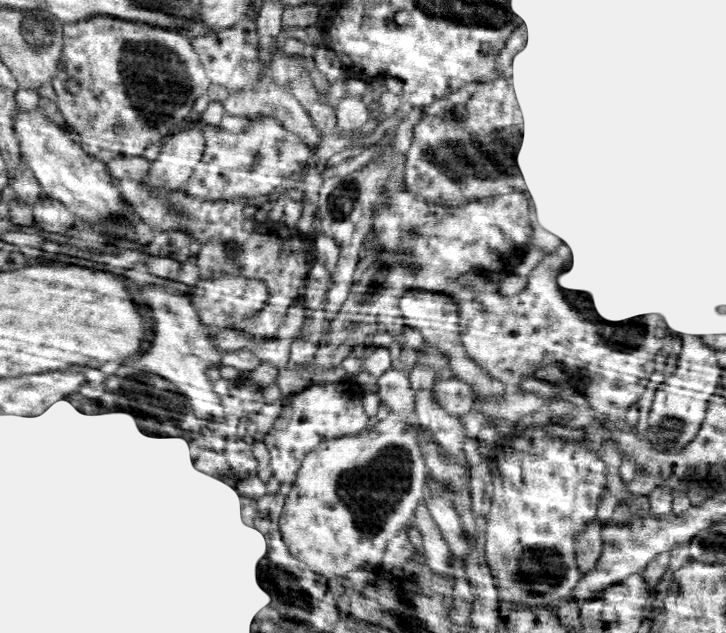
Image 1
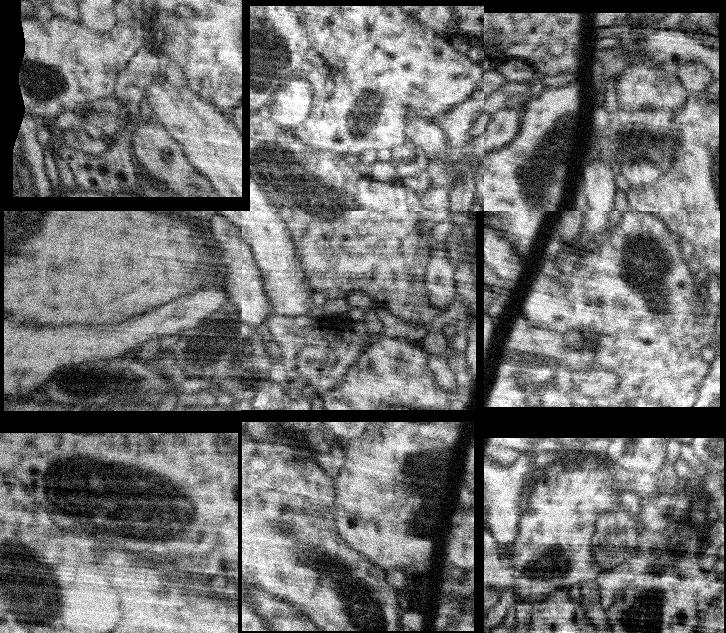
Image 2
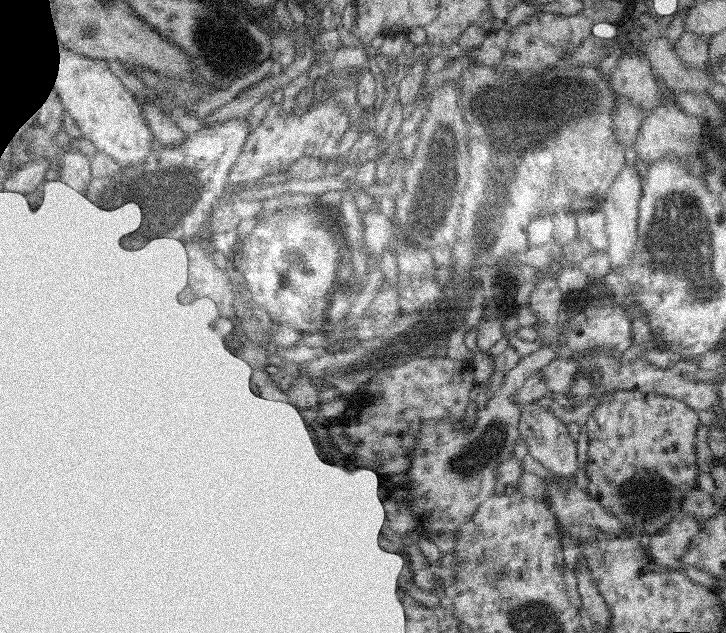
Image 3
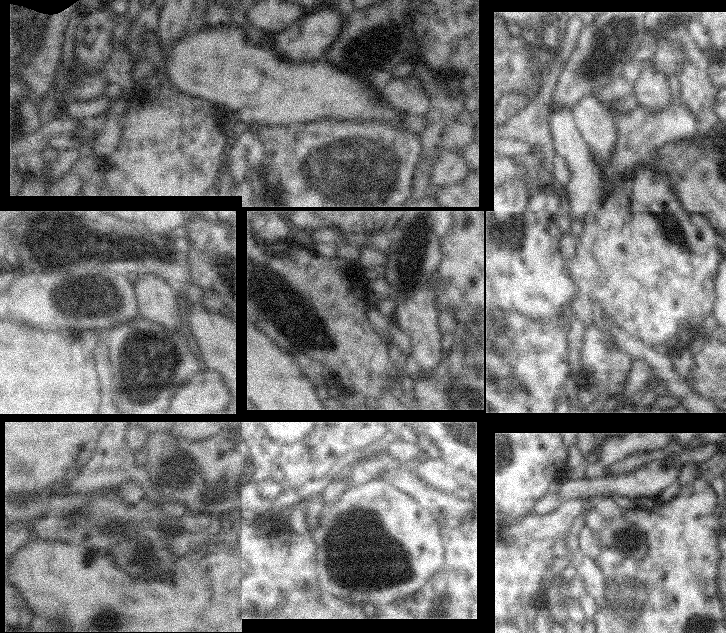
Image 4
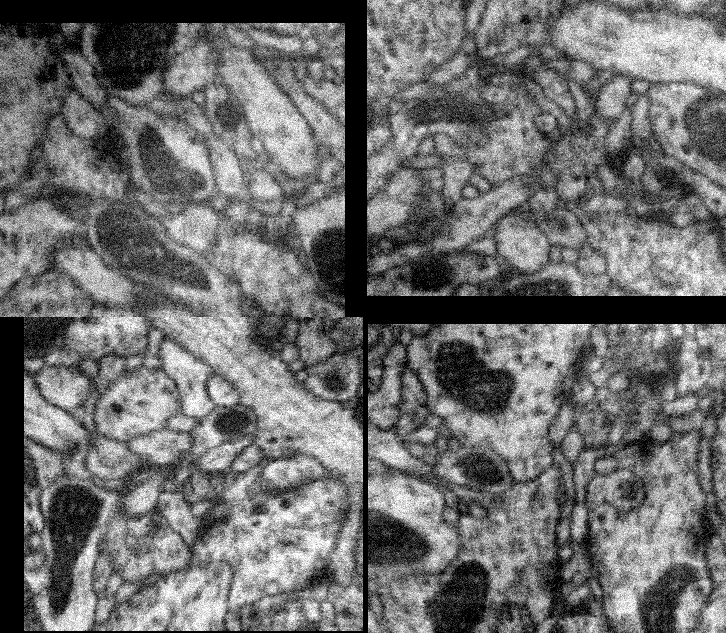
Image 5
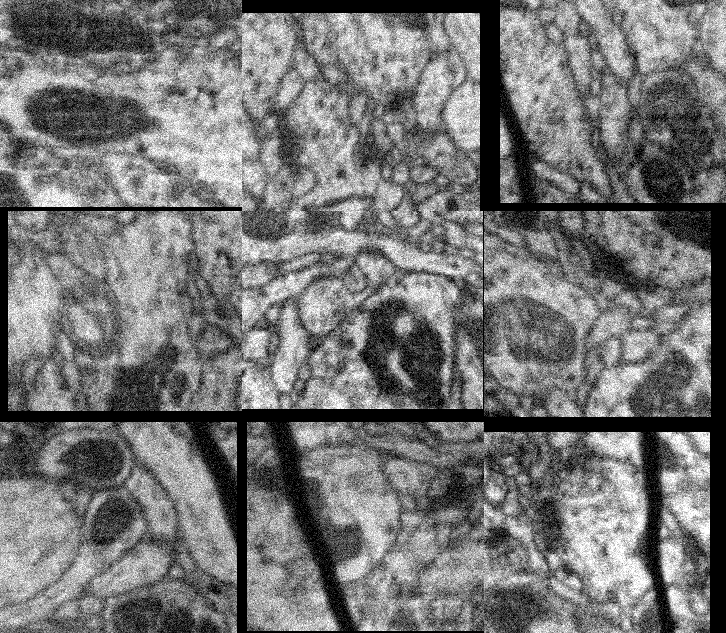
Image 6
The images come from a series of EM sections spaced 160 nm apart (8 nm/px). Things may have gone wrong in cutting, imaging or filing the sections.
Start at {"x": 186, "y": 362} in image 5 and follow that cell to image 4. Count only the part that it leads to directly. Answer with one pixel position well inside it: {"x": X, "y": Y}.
{"x": 585, "y": 194}

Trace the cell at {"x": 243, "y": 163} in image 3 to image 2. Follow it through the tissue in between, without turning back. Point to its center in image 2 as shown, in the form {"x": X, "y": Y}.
{"x": 383, "y": 62}

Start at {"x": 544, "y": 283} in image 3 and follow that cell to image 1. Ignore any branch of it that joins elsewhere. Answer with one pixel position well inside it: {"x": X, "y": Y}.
{"x": 435, "y": 314}

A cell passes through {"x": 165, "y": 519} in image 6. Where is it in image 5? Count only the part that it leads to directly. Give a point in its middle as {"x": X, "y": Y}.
{"x": 521, "y": 242}

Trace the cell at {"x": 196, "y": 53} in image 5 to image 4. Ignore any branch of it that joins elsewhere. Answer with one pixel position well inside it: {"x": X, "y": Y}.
{"x": 194, "y": 406}

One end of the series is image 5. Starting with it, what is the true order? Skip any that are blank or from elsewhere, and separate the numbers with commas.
5, 4, 6, 2, 1, 3

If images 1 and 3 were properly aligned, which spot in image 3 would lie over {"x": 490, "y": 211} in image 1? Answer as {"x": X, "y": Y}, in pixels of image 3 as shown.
{"x": 562, "y": 184}

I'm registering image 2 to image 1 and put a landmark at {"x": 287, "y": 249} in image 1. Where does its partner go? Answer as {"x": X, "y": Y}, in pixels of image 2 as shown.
{"x": 389, "y": 205}

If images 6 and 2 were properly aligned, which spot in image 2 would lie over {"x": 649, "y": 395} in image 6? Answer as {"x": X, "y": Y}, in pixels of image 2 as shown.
{"x": 533, "y": 169}

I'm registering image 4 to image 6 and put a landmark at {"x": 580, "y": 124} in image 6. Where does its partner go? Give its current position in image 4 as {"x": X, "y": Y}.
{"x": 402, "y": 378}

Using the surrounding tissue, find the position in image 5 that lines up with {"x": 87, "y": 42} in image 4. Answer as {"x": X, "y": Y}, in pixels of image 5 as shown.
{"x": 421, "y": 1}

